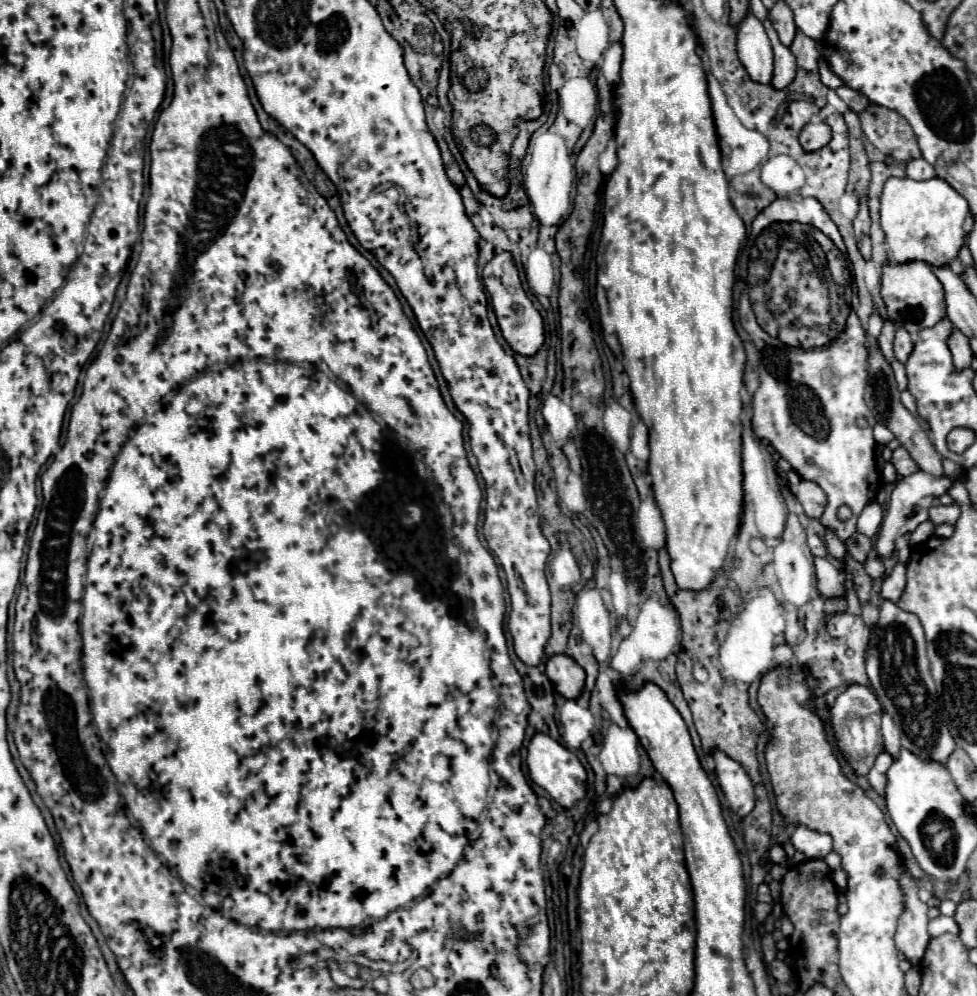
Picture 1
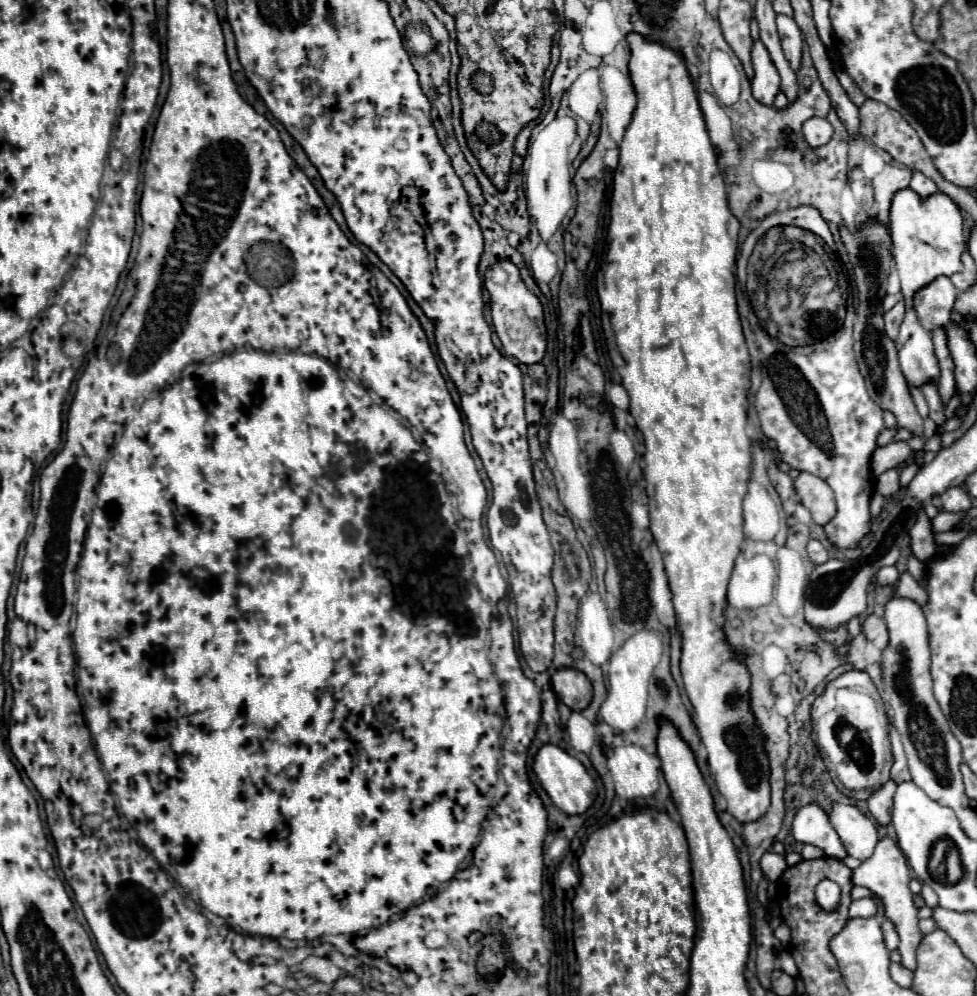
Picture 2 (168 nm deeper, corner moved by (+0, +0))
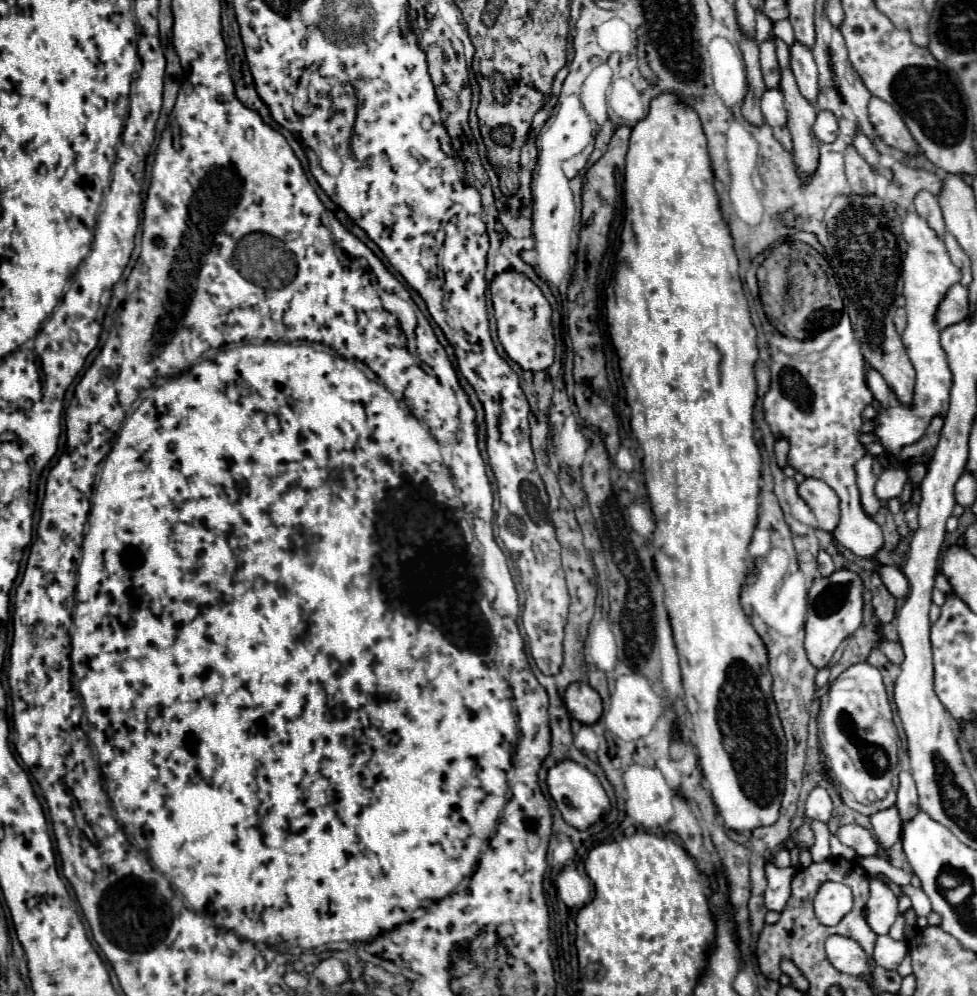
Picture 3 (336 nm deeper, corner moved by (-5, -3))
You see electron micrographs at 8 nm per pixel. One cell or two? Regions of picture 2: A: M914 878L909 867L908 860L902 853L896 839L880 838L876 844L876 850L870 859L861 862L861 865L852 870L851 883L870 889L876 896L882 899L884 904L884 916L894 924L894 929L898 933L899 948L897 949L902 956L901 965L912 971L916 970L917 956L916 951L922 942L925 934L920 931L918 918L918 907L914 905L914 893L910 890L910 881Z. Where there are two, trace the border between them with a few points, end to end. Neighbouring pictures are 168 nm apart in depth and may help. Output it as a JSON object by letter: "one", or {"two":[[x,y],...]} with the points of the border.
{"A":"one"}

